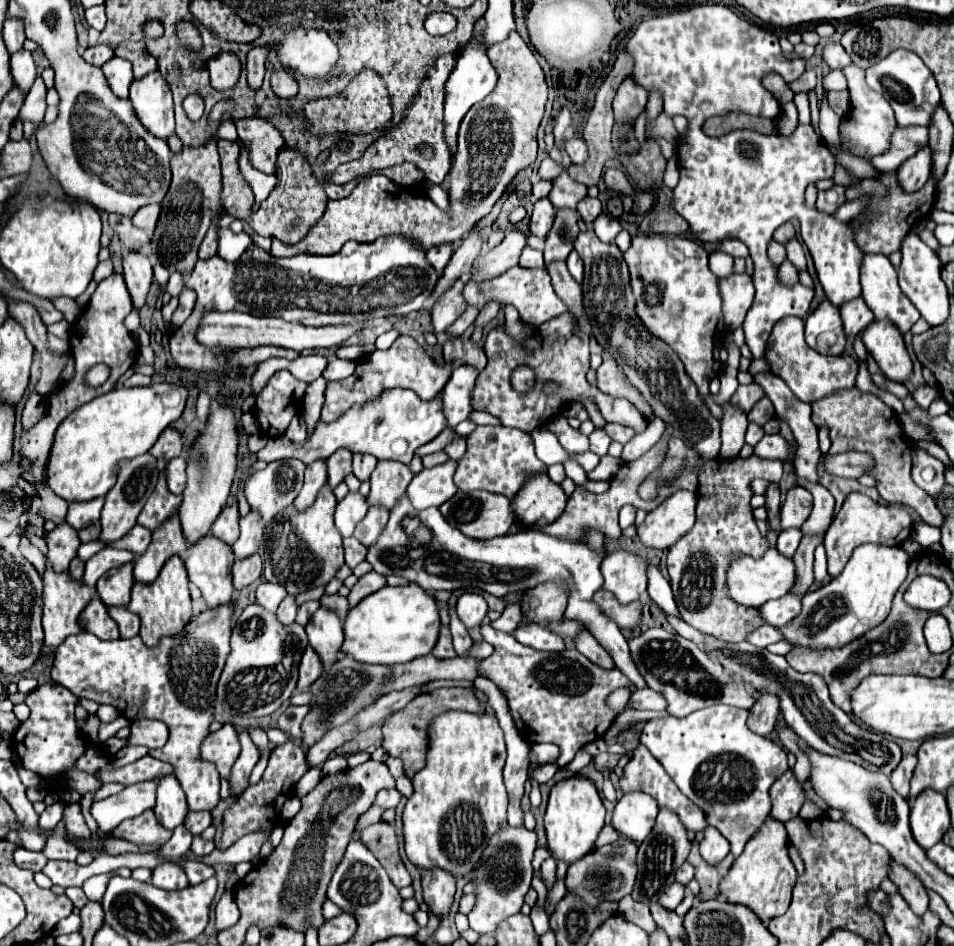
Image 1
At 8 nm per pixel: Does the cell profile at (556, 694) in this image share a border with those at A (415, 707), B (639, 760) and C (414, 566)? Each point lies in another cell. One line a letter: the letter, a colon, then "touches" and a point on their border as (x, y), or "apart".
A: apart
B: apart
C: touches (626, 677)

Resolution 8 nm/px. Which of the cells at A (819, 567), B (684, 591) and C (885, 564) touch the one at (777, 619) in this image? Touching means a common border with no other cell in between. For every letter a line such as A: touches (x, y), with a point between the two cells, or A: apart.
A: apart
B: touches (760, 616)
C: touches (796, 614)

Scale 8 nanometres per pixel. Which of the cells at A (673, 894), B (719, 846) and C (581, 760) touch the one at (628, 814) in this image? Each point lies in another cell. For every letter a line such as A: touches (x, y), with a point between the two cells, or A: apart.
A: apart
B: apart
C: apart

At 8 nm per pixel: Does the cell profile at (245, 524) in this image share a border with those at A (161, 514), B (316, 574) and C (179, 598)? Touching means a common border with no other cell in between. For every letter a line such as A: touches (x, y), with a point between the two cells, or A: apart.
A: apart
B: touches (262, 539)
C: apart

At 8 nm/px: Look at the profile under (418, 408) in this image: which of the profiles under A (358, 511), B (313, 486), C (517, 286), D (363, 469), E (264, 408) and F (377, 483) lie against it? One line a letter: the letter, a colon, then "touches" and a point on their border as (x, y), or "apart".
A: apart
B: touches (315, 460)
C: apart
D: touches (366, 454)
E: touches (275, 437)
F: touches (394, 461)

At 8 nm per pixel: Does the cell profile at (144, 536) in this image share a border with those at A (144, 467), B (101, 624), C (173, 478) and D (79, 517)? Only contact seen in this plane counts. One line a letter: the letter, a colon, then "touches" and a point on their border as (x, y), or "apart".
A: touches (124, 534)
B: apart
C: apart
D: apart

